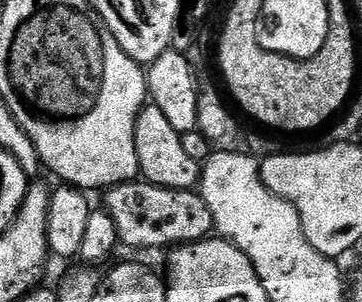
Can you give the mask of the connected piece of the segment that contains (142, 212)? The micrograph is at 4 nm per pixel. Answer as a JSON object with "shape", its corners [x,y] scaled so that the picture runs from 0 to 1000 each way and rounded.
{"shape":[[[401,596],[345,603],[290,632],[287,692],[326,772],[329,805],[370,828],[448,828],[533,808],[594,772],[586,709],[555,639],[536,629],[467,629]]]}

